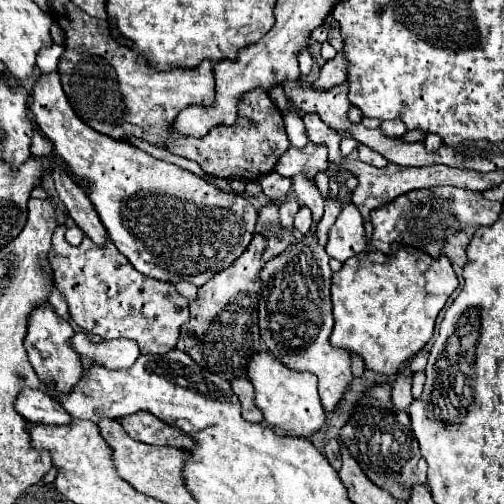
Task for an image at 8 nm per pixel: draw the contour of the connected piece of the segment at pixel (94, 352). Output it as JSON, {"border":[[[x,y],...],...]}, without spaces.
{"border":[[[76,332],[70,338],[70,346],[80,356],[90,358],[96,364],[106,366],[110,370],[130,368],[138,360],[138,356],[140,356],[138,344],[134,340],[130,340],[130,338],[116,338],[116,340],[92,342],[86,332]]]}

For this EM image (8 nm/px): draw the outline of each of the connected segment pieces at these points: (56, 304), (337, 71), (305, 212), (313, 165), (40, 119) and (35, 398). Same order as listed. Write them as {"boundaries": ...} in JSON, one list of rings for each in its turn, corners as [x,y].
{"boundaries":[[[[54,288],[52,290],[52,294],[50,294],[50,298],[48,298],[48,302],[50,302],[50,306],[56,310],[56,314],[60,316],[60,318],[64,318],[64,320],[72,320],[70,318],[70,314],[68,314],[68,308],[66,308],[66,302],[64,302],[64,298],[60,296],[60,292]]],[[[338,52],[332,60],[328,60],[322,66],[320,78],[314,82],[316,88],[332,88],[340,82],[346,82],[348,78],[348,58],[344,56],[344,52]]],[[[302,206],[302,208],[298,210],[298,214],[296,214],[296,218],[294,218],[294,226],[296,226],[296,230],[300,230],[302,234],[308,234],[308,232],[310,232],[312,212],[310,212],[306,206]]],[[[310,142],[304,150],[288,148],[286,154],[280,156],[276,164],[276,172],[280,176],[292,176],[292,174],[304,174],[304,170],[312,170],[312,176],[316,176],[320,170],[328,168],[328,152],[324,144]]],[[[58,74],[38,78],[32,92],[30,112],[34,114],[40,132],[44,132],[44,136],[54,144],[54,152],[68,164],[70,172],[84,182],[84,190],[94,204],[108,232],[108,238],[116,244],[116,248],[122,250],[122,254],[140,274],[170,284],[186,280],[194,286],[204,286],[220,270],[228,268],[250,244],[258,212],[248,198],[232,192],[222,192],[192,172],[182,170],[180,166],[156,160],[124,140],[114,140],[92,130],[72,110]]],[[[22,390],[16,400],[16,410],[34,424],[42,422],[60,426],[72,422],[72,416],[64,410],[64,406],[42,390]]]]}

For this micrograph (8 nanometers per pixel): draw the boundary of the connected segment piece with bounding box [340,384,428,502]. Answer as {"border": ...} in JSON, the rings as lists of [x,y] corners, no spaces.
{"border":[[[388,384],[376,386],[364,394],[356,406],[350,422],[342,428],[340,440],[358,460],[364,474],[380,488],[388,490],[396,500],[410,500],[414,484],[426,484],[426,462],[420,454],[418,440],[410,428],[410,416],[392,406],[392,388]]]}

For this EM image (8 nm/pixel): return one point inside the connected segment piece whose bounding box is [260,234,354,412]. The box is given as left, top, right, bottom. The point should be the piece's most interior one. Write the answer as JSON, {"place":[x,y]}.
{"place":[296,321]}

